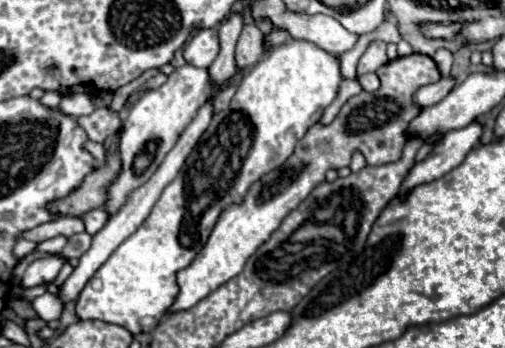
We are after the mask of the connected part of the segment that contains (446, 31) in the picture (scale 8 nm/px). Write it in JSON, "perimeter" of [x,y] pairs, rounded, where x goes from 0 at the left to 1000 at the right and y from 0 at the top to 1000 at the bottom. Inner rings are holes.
{"perimeter":[[[832,69],[832,80],[851,115],[899,115],[915,92],[915,69]]]}

